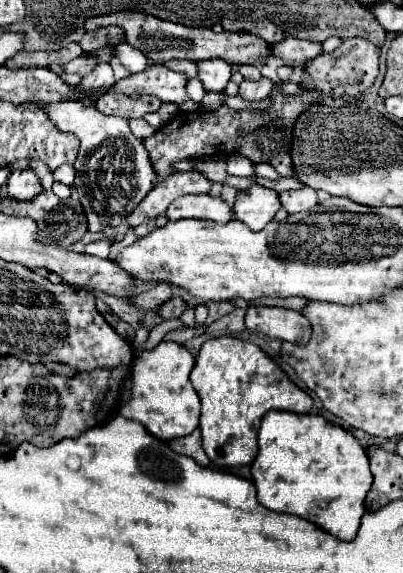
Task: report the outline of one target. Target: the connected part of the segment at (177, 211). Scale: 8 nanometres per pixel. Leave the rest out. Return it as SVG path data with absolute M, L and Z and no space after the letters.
M180 196L176 198L170 208L166 210L168 220L182 220L182 218L208 218L218 224L232 220L232 210L222 198L214 196Z

